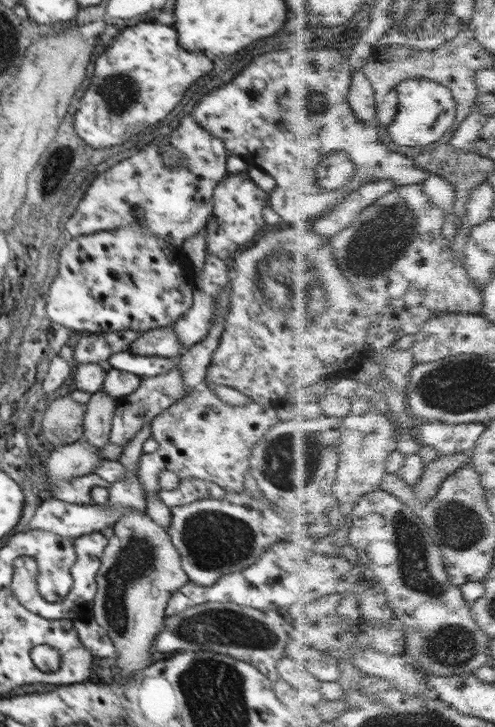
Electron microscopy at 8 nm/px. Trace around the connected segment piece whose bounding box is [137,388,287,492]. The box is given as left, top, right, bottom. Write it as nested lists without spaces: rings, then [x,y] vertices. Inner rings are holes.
[[[204,388],[202,391],[190,392],[175,404],[167,407],[162,413],[151,420],[152,438],[160,445],[152,455],[142,455],[139,460],[139,481],[143,491],[157,491],[158,478],[161,470],[170,468],[176,471],[180,481],[199,478],[206,482],[213,482],[225,491],[241,492],[244,489],[244,473],[250,470],[249,460],[252,448],[258,440],[269,432],[270,428],[282,421],[287,408],[281,406],[261,406],[250,401],[246,406],[234,407],[218,399],[212,390]]]

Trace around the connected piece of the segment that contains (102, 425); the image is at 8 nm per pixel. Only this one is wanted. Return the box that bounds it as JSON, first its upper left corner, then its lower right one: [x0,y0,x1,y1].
[83,390,117,450]

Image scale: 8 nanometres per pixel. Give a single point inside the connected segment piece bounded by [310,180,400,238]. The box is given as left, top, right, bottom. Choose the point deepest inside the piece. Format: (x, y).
(345, 213)

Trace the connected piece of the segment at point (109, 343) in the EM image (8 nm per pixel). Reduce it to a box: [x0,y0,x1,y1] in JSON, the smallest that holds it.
[74,330,140,364]

